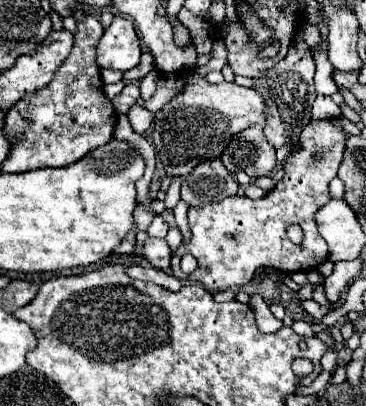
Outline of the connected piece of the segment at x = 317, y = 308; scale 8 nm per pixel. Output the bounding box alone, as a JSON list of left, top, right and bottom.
[302,300,330,320]

